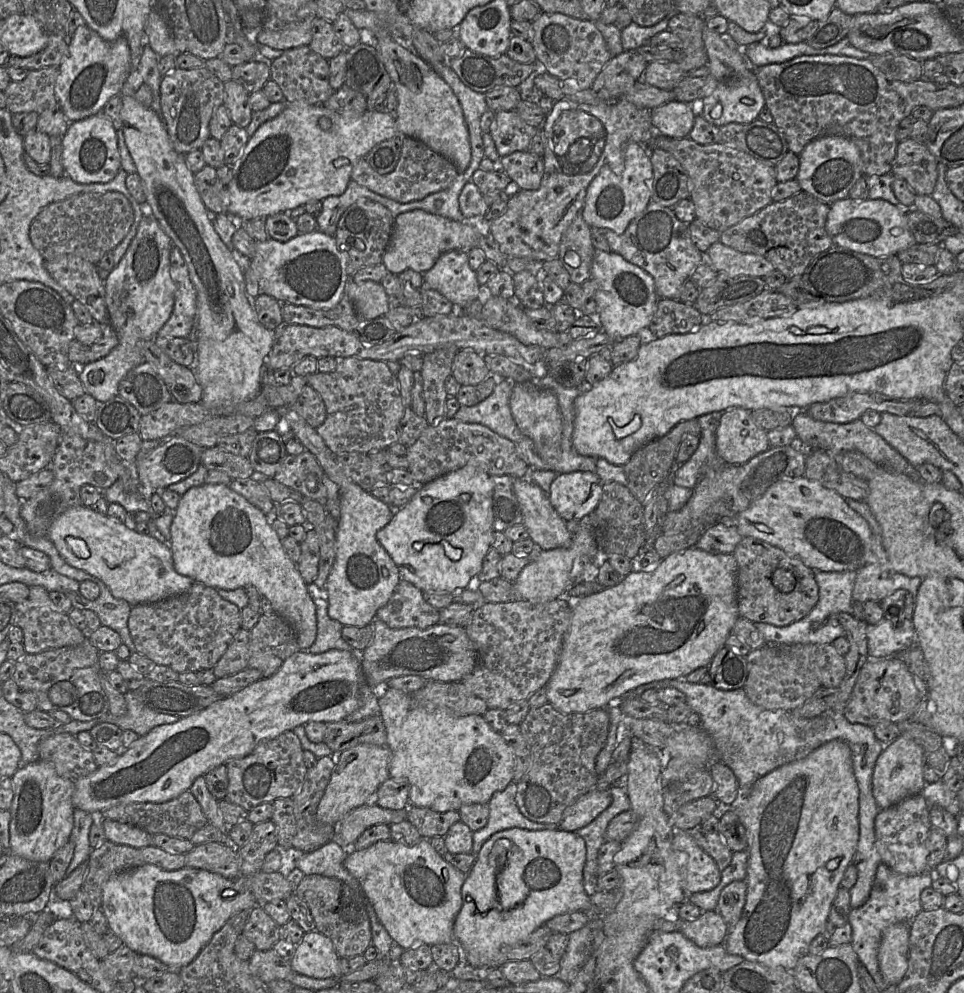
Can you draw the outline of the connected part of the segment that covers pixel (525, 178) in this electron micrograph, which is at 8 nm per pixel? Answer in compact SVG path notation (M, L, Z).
M515 151L503 156L503 170L520 189L536 190L544 175L544 160L530 151Z

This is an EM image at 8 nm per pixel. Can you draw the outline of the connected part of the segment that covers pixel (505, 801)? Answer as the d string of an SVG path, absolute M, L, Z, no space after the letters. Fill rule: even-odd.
M511 783L502 791L495 792L489 801L489 818L487 824L473 832L472 853L477 857L484 843L495 833L521 828L532 831L560 830L559 824L537 823L526 818L519 810L515 796L517 784Z

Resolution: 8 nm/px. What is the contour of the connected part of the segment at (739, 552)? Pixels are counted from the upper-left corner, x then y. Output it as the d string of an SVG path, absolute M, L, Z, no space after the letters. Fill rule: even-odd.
M743 537L733 553L737 562L737 602L740 617L752 623L766 623L777 627L788 626L807 616L819 599L815 572L802 561L777 547L752 537ZM777 568L792 573L795 585L788 593L780 592L771 577Z

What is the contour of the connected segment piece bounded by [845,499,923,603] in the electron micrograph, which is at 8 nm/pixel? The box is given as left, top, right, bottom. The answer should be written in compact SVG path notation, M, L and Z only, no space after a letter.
M853 499L845 500L851 509L853 509L868 522L873 534L873 545L870 560L865 566L857 571L856 581L852 592L852 600L861 603L865 603L867 601L875 601L880 603L899 589L906 590L916 597L923 578L908 577L894 571L889 564L888 557L882 543L881 527L875 519L869 505L865 501L857 501Z

